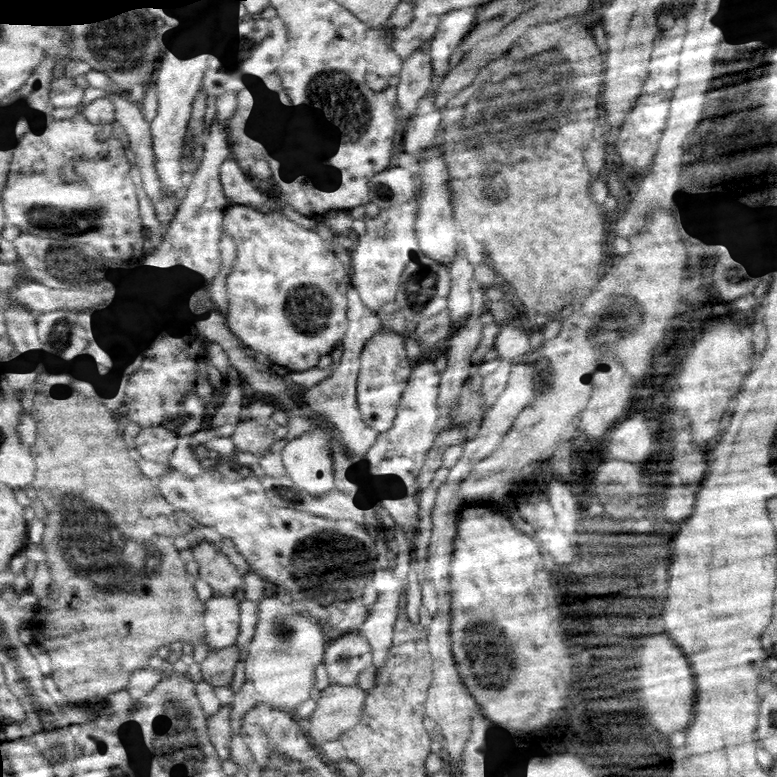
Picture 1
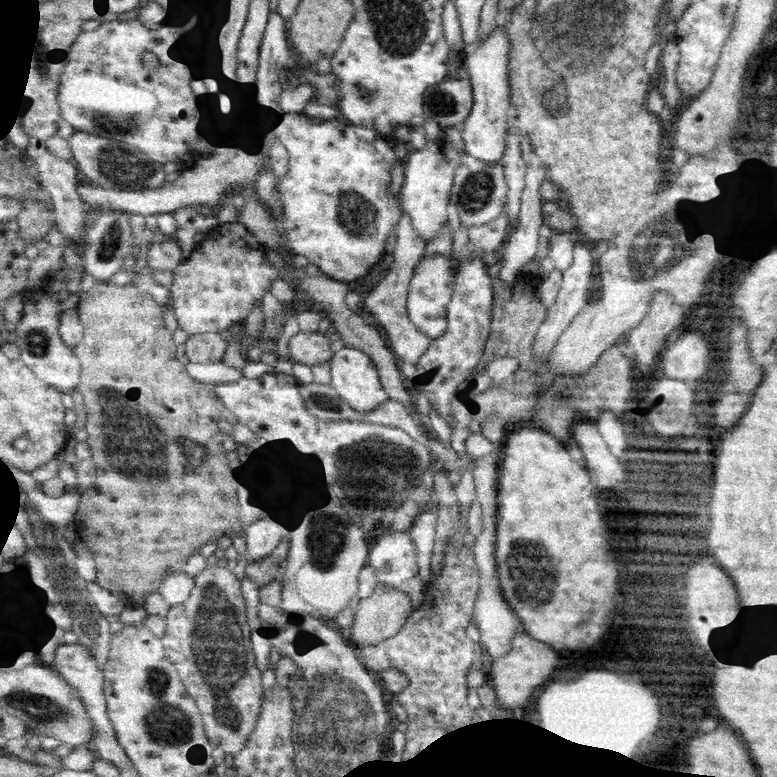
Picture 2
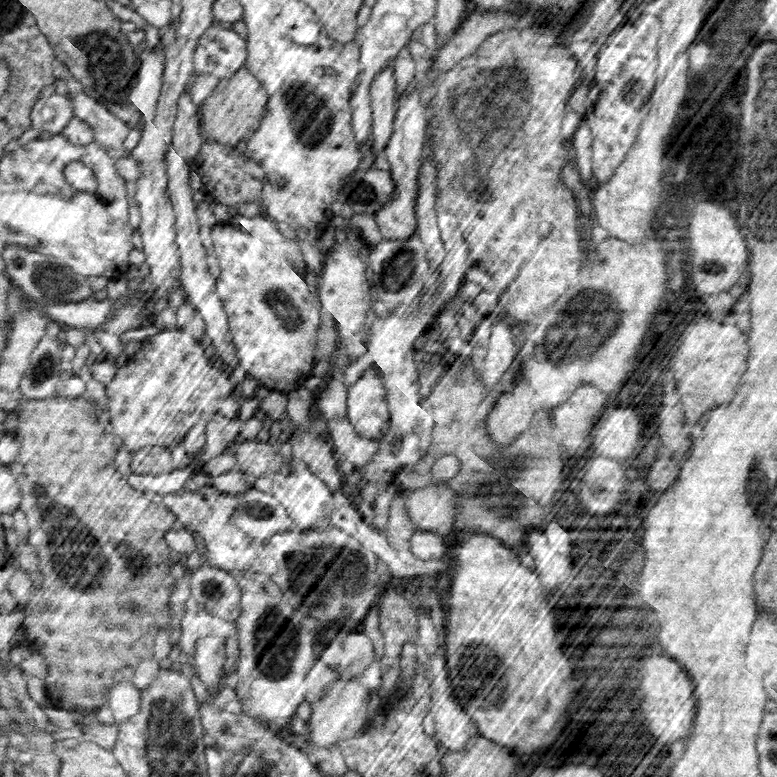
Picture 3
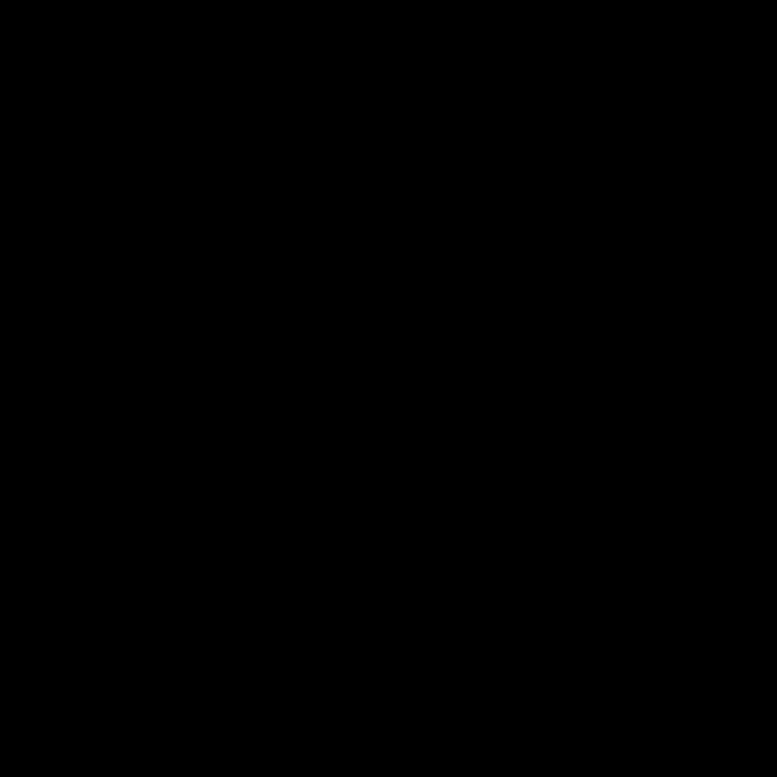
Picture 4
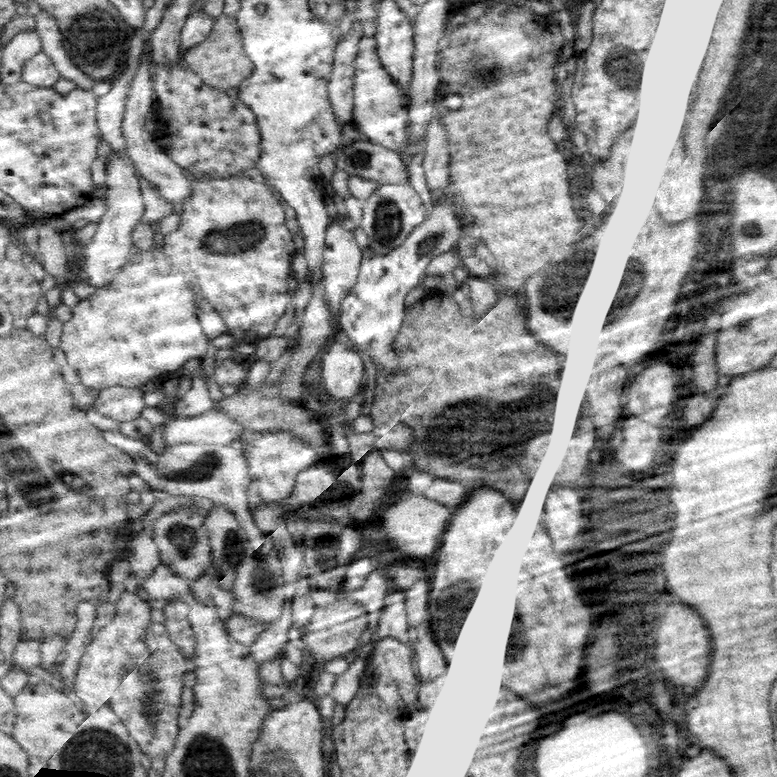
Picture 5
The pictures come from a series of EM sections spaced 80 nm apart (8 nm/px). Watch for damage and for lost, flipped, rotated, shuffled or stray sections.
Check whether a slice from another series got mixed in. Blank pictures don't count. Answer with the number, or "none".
none

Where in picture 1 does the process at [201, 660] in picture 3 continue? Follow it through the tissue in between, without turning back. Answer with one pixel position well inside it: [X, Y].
[223, 614]

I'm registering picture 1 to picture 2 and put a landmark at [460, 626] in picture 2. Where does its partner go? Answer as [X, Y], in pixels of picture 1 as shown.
[419, 714]

